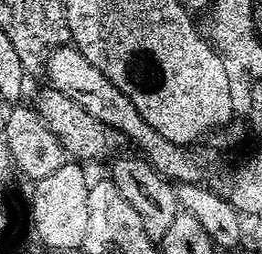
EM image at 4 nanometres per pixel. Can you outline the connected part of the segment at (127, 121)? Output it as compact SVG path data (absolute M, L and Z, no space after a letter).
M60 46L56 49L49 50L46 61L46 71L50 81L49 86L56 89L71 99L72 102L78 103L88 115L117 134L122 133L124 136L134 139L138 133L149 134L151 129L149 124L142 119L134 103L127 99L126 95L106 78L98 67L94 67L88 59L75 49L75 46Z

